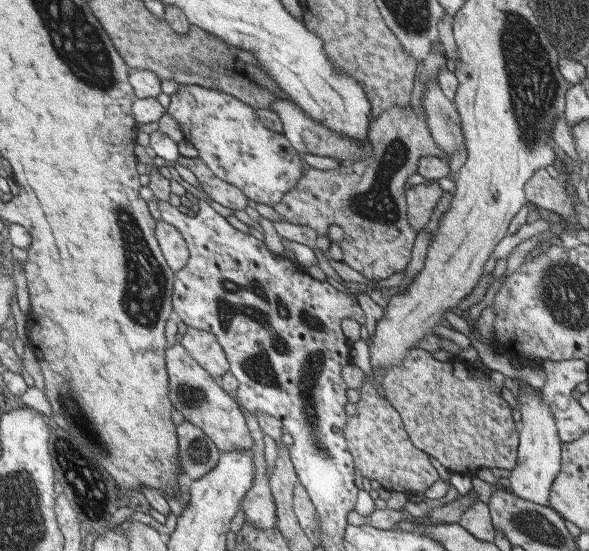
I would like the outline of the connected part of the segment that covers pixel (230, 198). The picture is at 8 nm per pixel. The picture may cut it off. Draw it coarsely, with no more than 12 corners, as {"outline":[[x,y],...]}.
{"outline":[[199,158],[176,161],[195,175],[215,203],[245,209],[246,195],[216,178]]}

